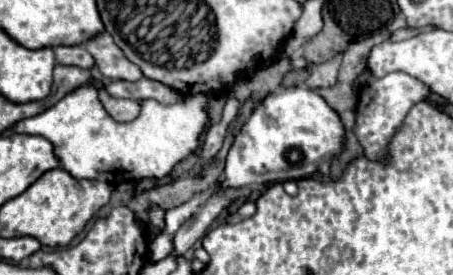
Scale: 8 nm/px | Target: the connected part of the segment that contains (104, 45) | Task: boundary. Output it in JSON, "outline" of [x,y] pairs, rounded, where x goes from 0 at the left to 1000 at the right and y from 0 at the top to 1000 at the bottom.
{"outline":[[[227,113],[223,127],[183,156],[183,171],[192,171],[192,185],[205,200],[210,236],[232,280],[272,287],[272,295],[307,295],[316,280],[311,251],[272,200],[272,185],[254,164],[241,120]]]}

